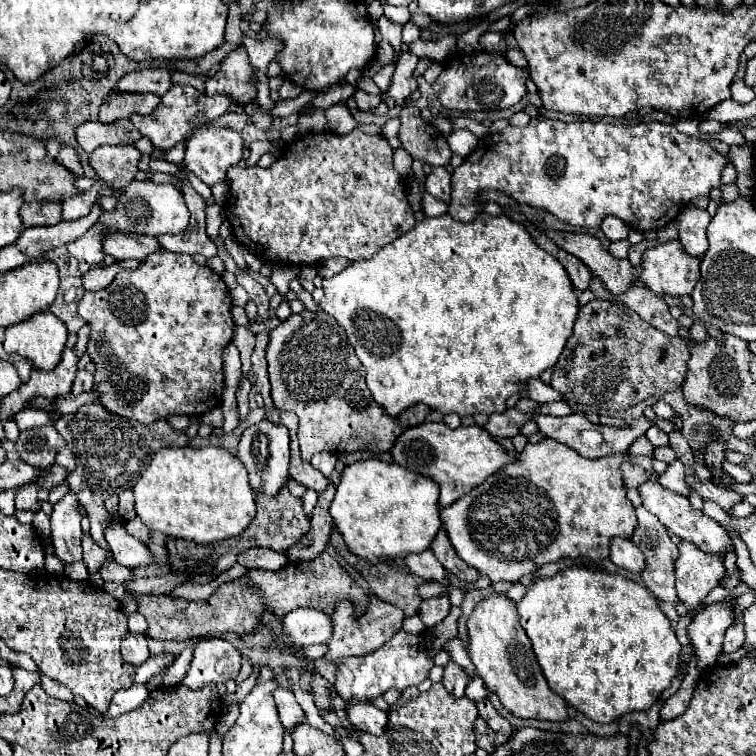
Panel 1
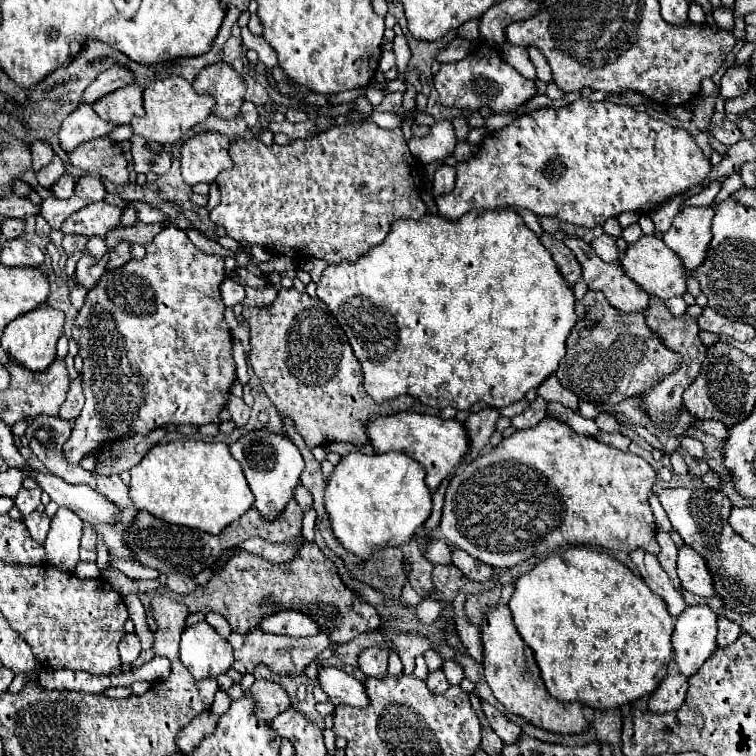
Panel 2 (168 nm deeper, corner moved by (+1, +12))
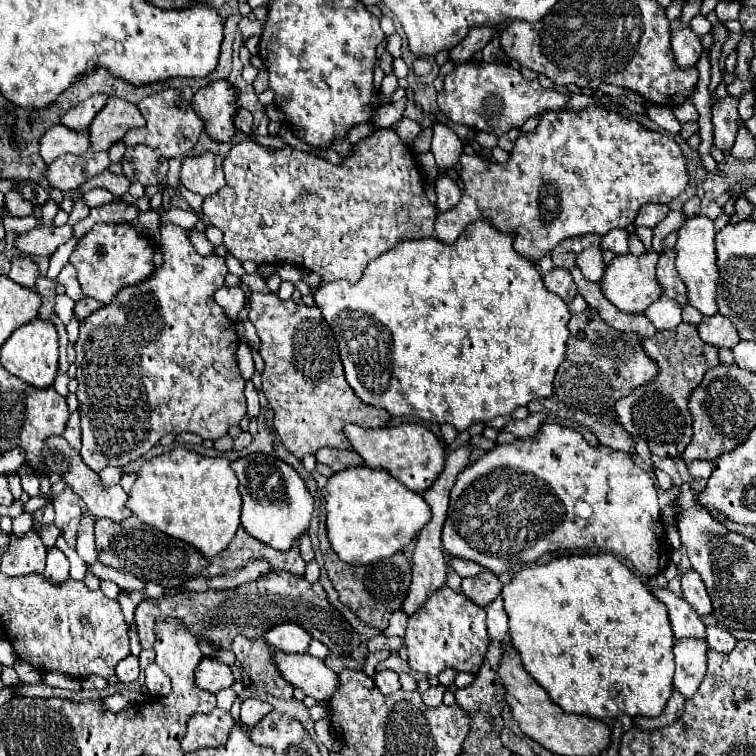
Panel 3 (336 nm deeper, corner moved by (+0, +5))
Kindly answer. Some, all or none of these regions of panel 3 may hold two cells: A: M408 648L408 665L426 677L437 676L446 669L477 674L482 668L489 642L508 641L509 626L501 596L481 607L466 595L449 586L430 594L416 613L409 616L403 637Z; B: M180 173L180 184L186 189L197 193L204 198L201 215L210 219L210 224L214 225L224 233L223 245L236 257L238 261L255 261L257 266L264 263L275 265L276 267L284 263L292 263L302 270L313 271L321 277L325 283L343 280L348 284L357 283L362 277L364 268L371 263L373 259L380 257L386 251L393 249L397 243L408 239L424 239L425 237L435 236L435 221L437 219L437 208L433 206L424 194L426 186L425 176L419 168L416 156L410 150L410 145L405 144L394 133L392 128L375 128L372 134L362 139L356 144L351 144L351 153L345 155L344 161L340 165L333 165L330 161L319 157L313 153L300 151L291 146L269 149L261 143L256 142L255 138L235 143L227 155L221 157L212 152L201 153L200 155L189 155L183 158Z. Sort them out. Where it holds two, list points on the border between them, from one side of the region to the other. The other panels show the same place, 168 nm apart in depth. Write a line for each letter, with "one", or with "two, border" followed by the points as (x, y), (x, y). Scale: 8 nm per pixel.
A: two, border (484, 607), (486, 631), (489, 641)
B: two, border (224, 157), (222, 169), (225, 183), (205, 197)

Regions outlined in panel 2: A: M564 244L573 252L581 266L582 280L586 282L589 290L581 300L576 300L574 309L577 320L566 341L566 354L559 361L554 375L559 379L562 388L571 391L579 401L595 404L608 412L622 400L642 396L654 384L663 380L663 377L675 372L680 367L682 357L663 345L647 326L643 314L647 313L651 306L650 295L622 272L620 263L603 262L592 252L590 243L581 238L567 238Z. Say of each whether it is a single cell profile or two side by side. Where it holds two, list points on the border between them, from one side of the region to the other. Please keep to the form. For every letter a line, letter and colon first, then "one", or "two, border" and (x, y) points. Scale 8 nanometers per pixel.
A: two, border (589, 290), (599, 290), (606, 301), (618, 310), (625, 312), (635, 311), (642, 314)

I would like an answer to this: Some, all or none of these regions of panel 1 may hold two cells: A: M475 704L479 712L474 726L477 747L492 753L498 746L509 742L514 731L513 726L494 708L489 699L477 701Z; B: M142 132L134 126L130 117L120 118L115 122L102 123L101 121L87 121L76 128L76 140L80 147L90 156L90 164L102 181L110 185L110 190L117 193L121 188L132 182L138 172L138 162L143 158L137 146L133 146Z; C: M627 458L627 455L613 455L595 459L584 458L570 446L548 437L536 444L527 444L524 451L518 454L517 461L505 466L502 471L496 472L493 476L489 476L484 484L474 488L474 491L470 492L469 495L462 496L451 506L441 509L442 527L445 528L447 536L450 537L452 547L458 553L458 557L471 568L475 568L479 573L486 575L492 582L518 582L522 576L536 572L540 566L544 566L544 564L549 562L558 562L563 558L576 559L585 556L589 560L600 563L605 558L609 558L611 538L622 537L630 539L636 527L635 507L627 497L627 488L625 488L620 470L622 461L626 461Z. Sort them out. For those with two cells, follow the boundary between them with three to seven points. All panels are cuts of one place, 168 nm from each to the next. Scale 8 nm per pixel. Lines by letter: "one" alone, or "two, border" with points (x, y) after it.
A: two, border (479, 717), (496, 731), (501, 731), (509, 736)
B: two, border (132, 145), (130, 143), (118, 145), (104, 144), (89, 155)
C: one

